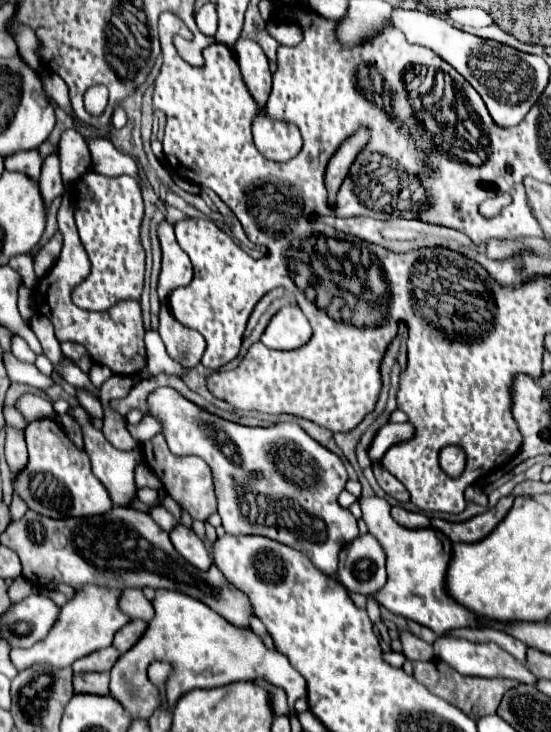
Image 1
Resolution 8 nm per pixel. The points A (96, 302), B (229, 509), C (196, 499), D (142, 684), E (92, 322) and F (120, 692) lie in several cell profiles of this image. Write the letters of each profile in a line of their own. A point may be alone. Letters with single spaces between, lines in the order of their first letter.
A
B
C
D F
E

